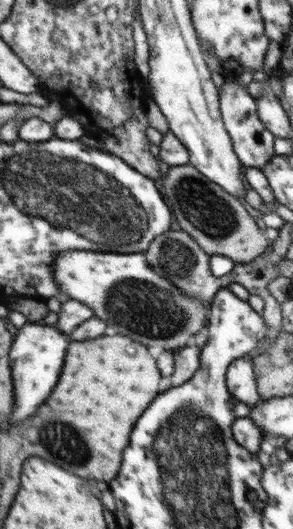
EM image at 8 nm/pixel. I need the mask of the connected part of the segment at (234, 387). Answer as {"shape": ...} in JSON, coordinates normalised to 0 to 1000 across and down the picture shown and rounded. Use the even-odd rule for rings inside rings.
{"shape":[[[857,669],[795,681],[778,694],[771,716],[778,737],[812,758],[863,771],[898,756],[881,741]]]}

